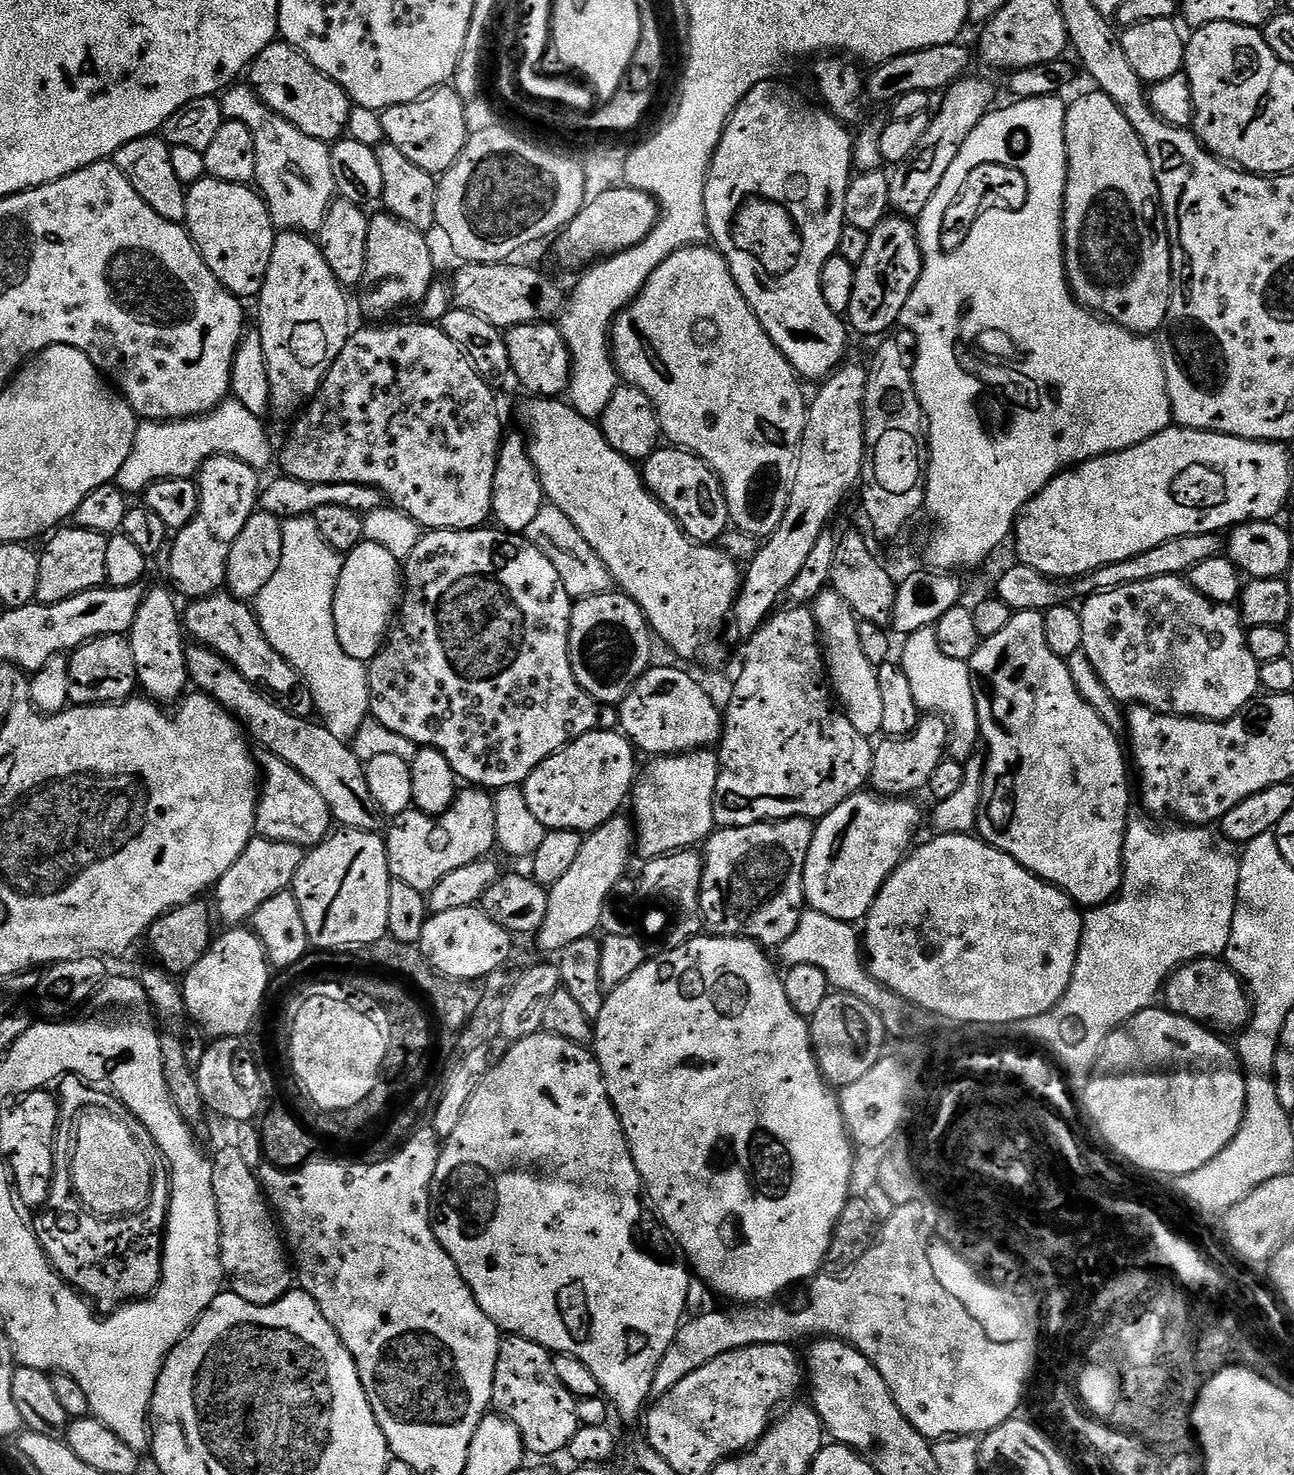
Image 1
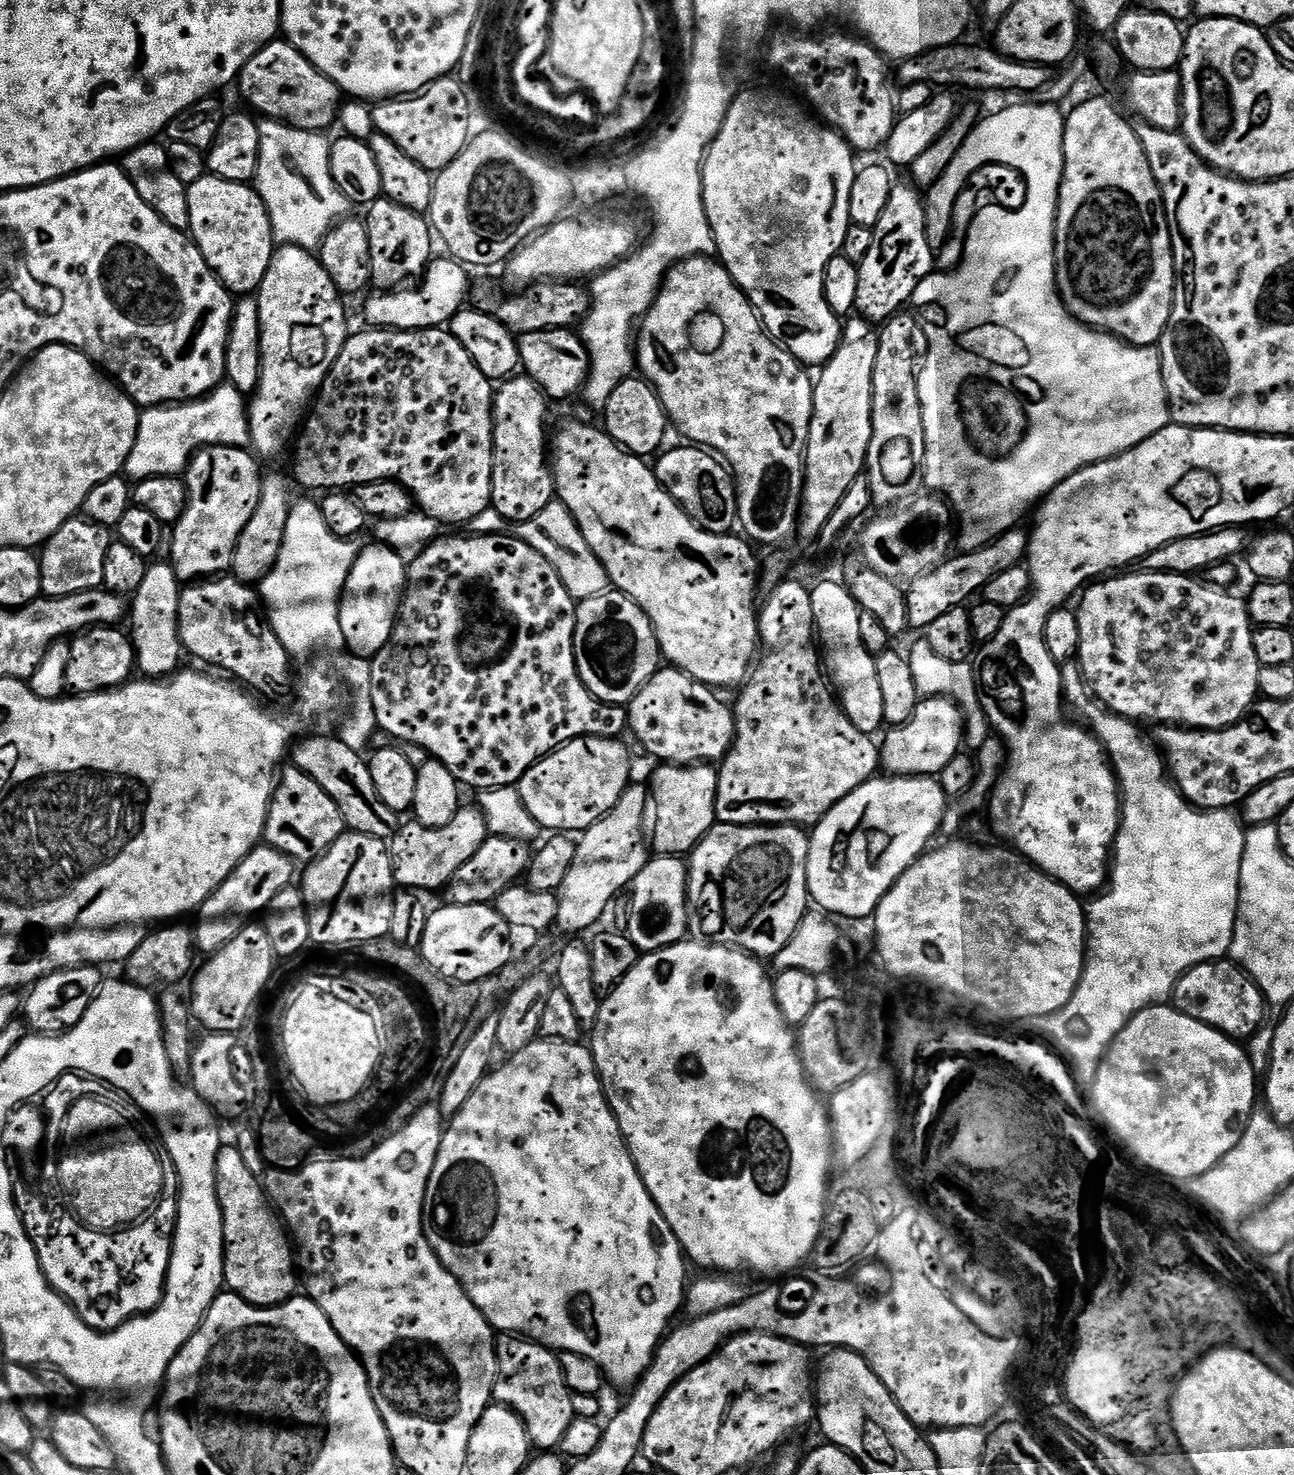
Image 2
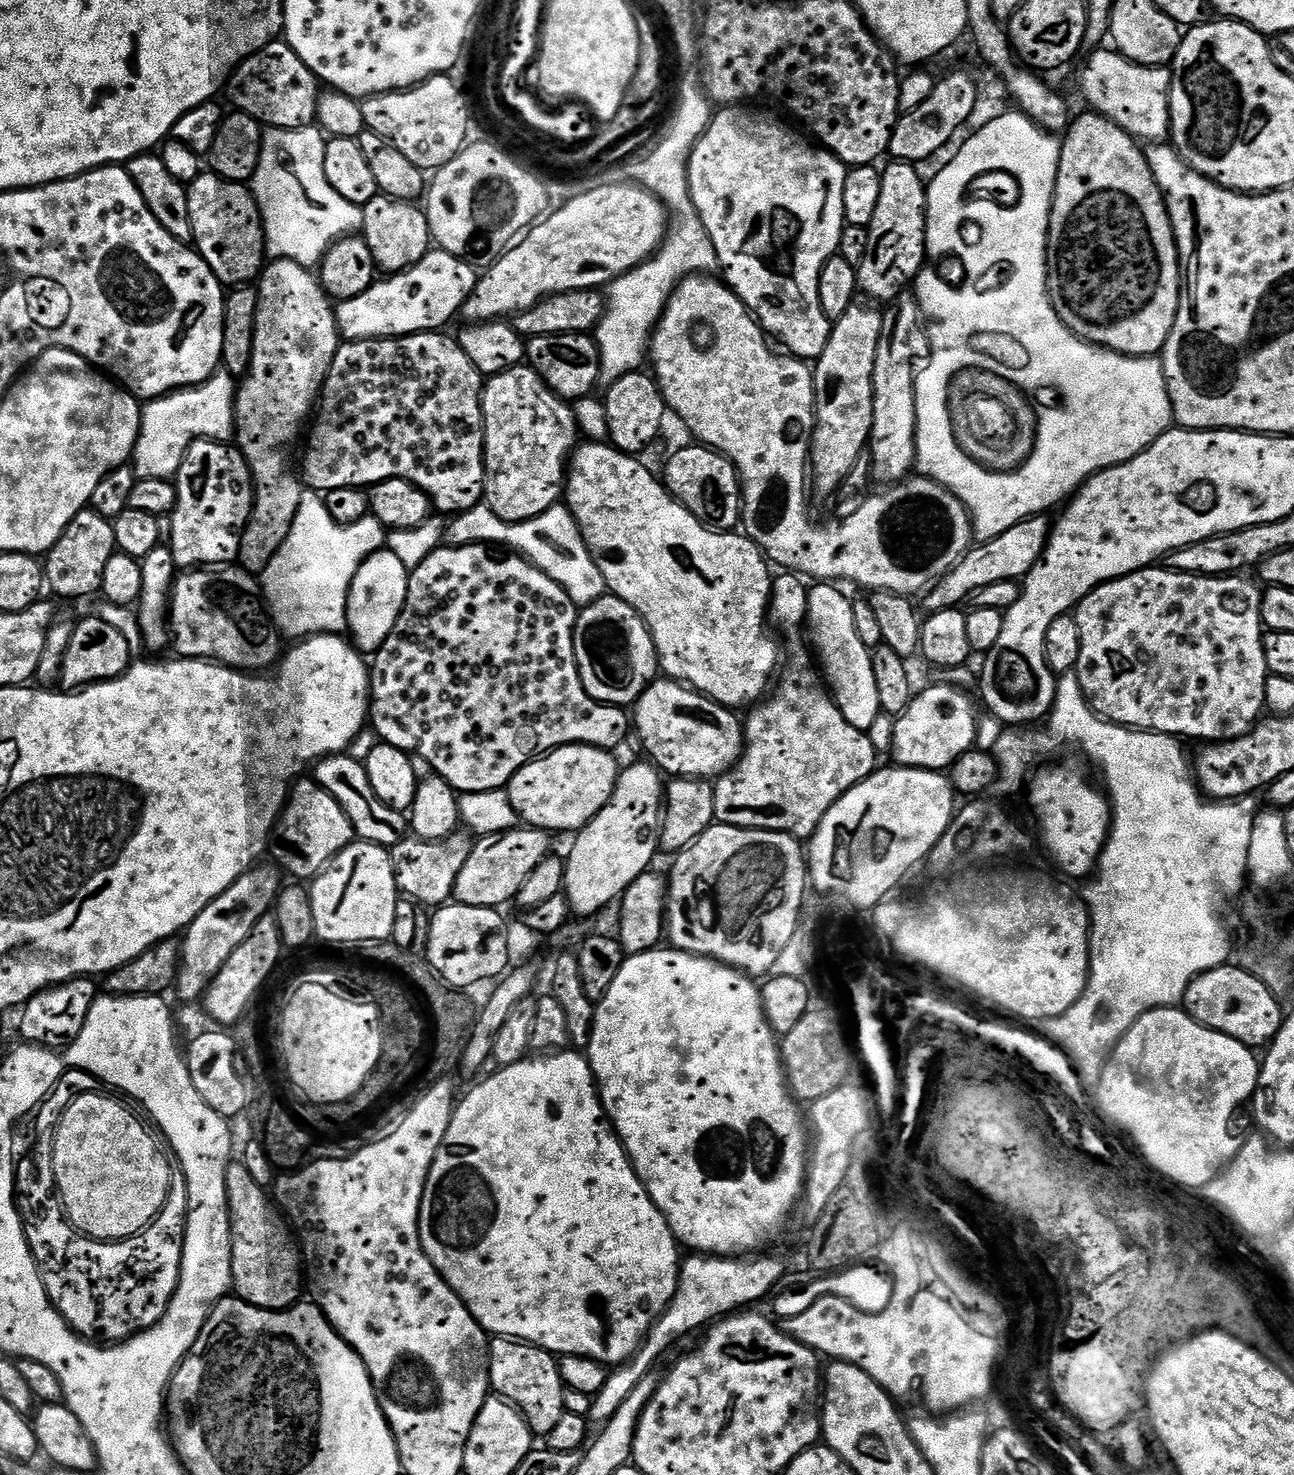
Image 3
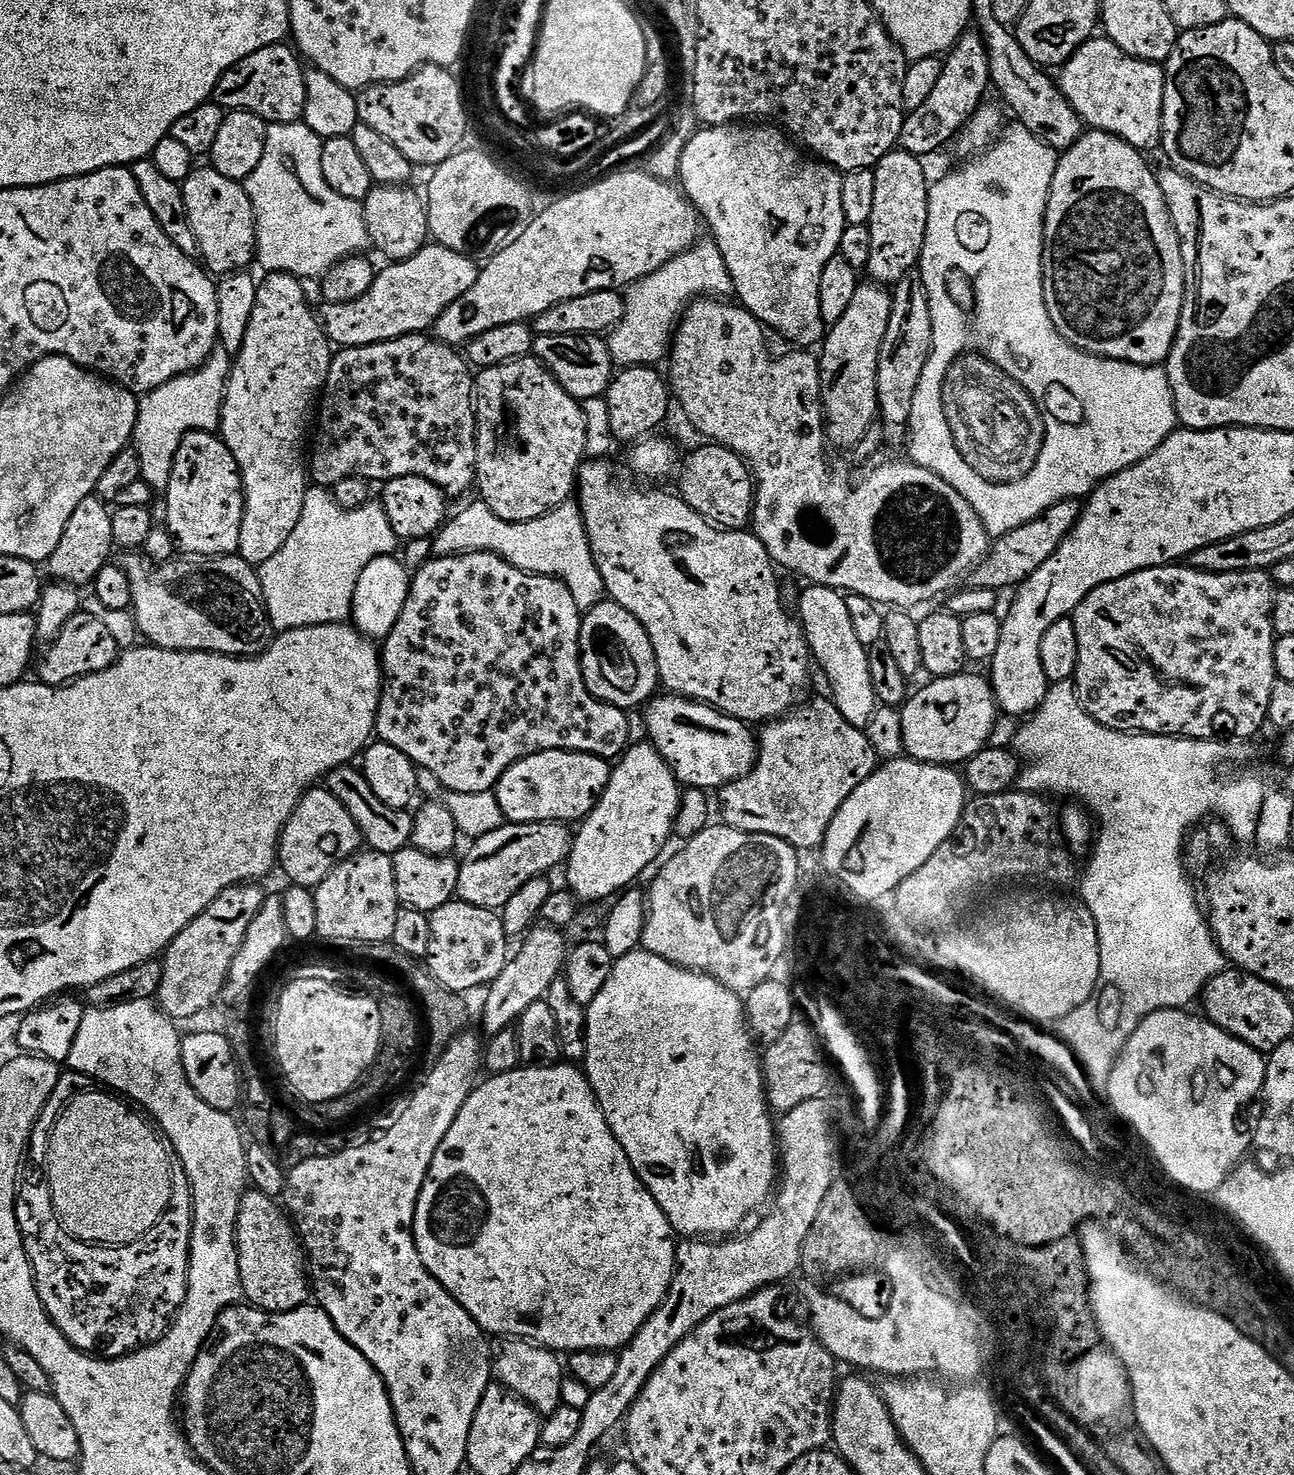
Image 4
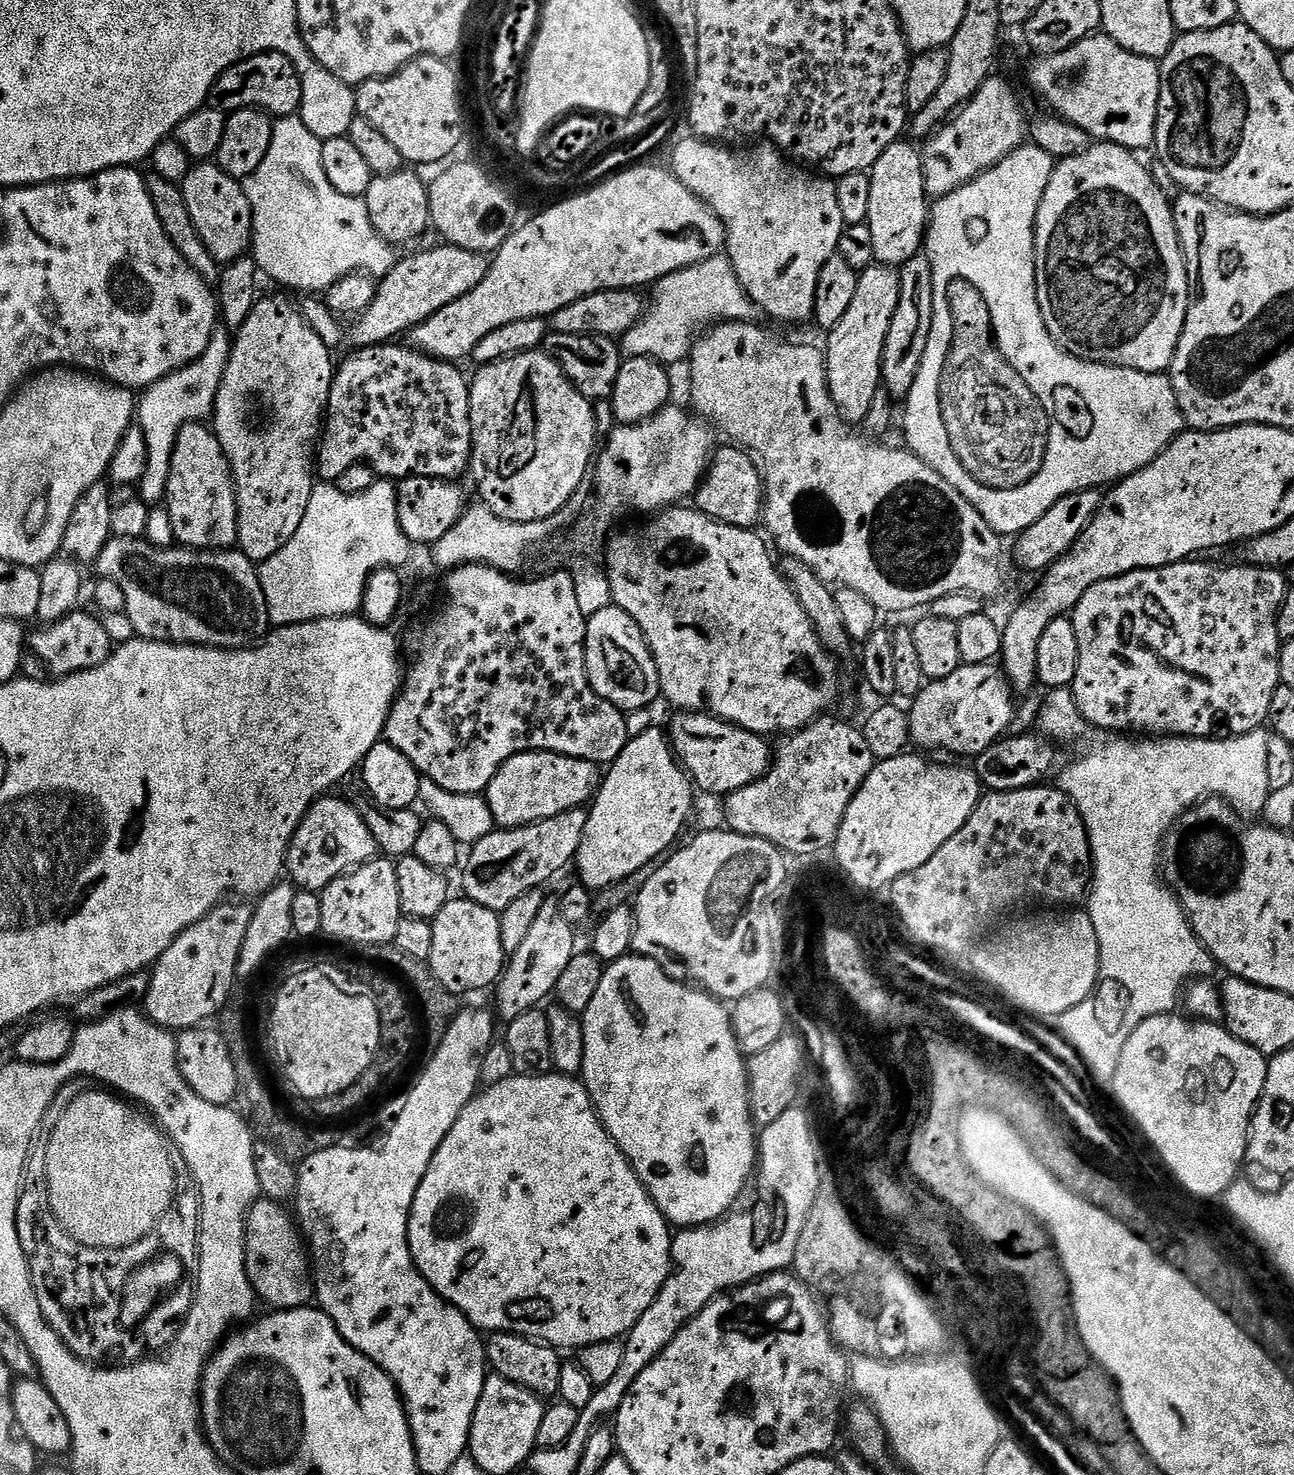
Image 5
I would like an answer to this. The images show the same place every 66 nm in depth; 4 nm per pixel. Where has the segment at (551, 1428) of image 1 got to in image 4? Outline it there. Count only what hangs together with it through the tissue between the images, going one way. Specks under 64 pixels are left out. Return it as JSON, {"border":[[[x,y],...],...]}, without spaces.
{"border":[[[500,1338],[494,1344],[494,1376],[520,1400],[525,1400],[541,1417],[554,1414],[562,1405],[562,1382],[566,1368],[557,1353],[519,1338]]]}

